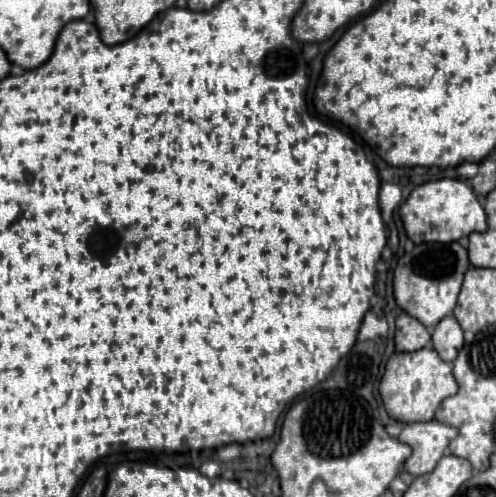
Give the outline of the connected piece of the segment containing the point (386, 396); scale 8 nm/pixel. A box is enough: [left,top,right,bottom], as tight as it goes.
[379,348,457,422]

